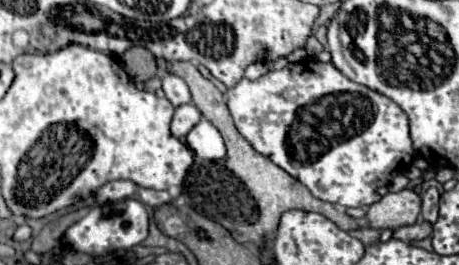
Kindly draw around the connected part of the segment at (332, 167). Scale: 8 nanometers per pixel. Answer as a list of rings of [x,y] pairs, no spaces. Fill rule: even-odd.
[[[307,57],[301,63],[289,63],[285,69],[269,71],[249,81],[241,79],[227,91],[227,105],[239,133],[275,165],[301,181],[317,199],[341,207],[361,207],[379,201],[377,189],[389,185],[401,163],[413,161],[409,139],[409,121],[403,109],[389,97],[347,79],[333,63]]]

